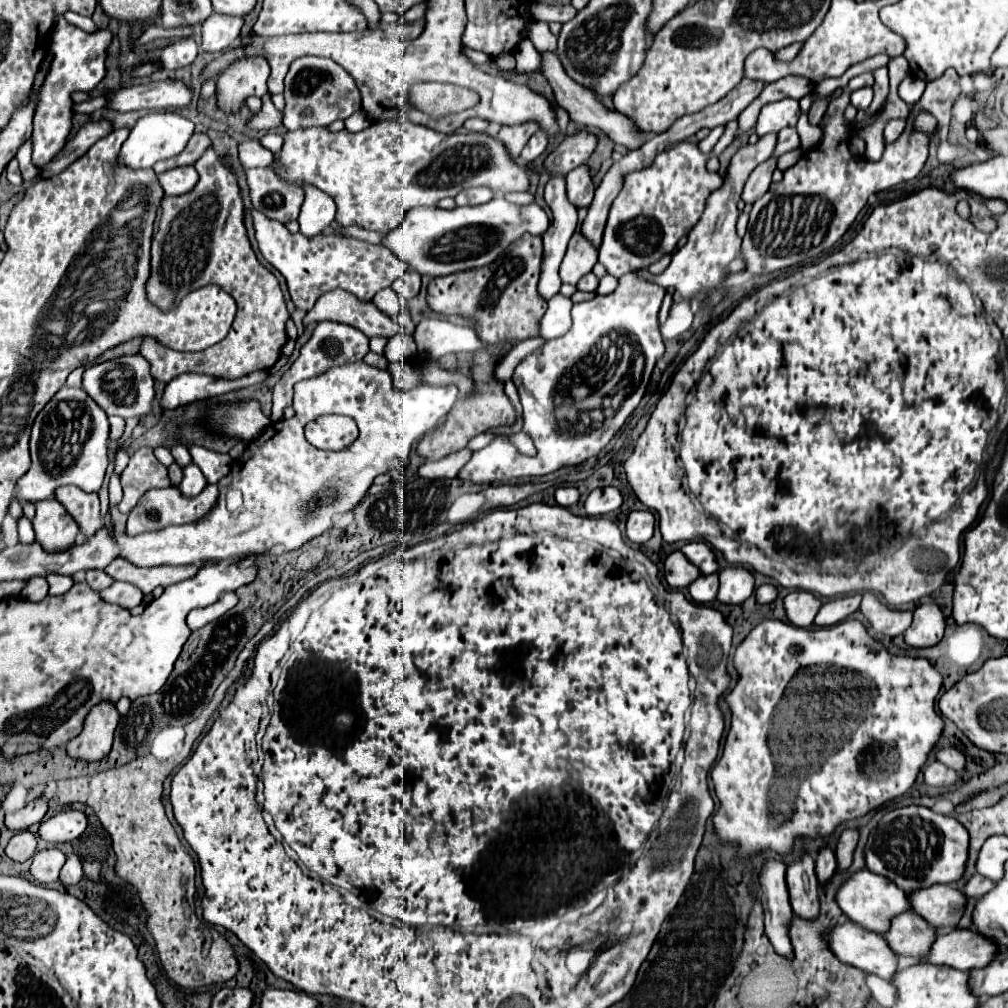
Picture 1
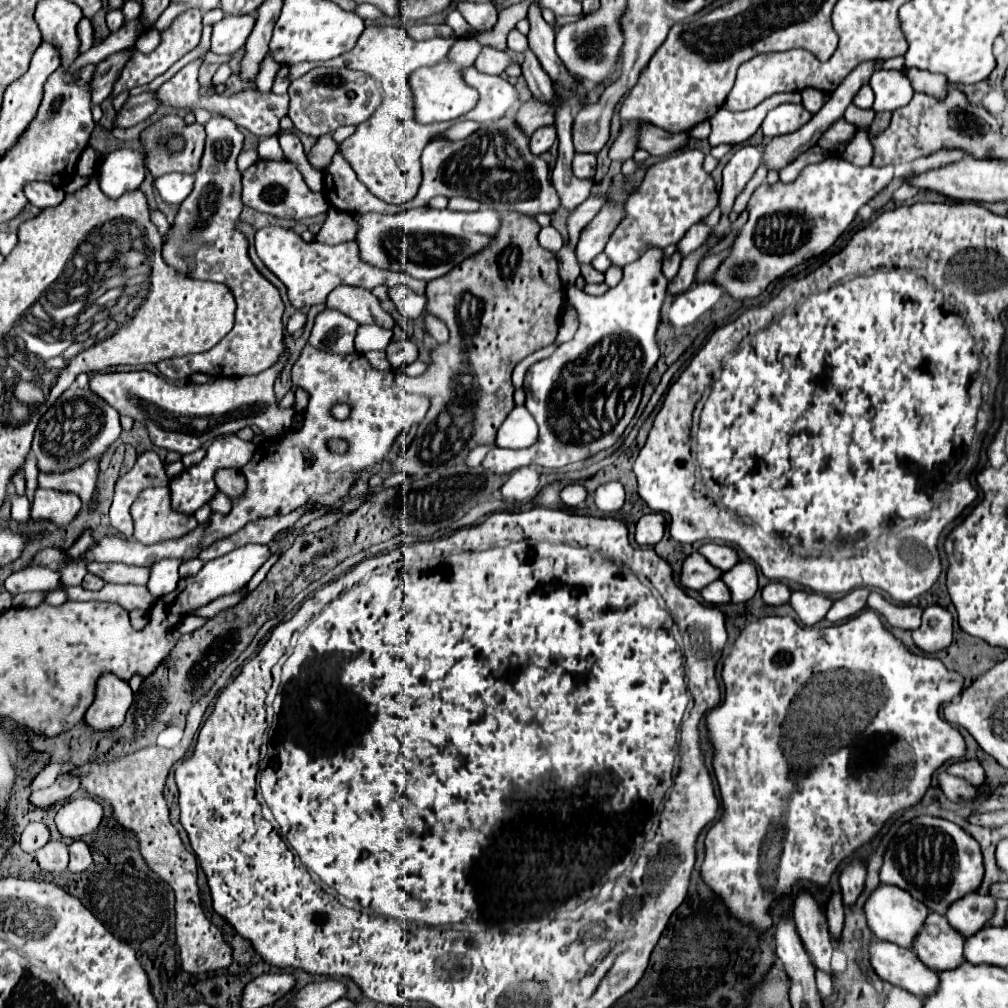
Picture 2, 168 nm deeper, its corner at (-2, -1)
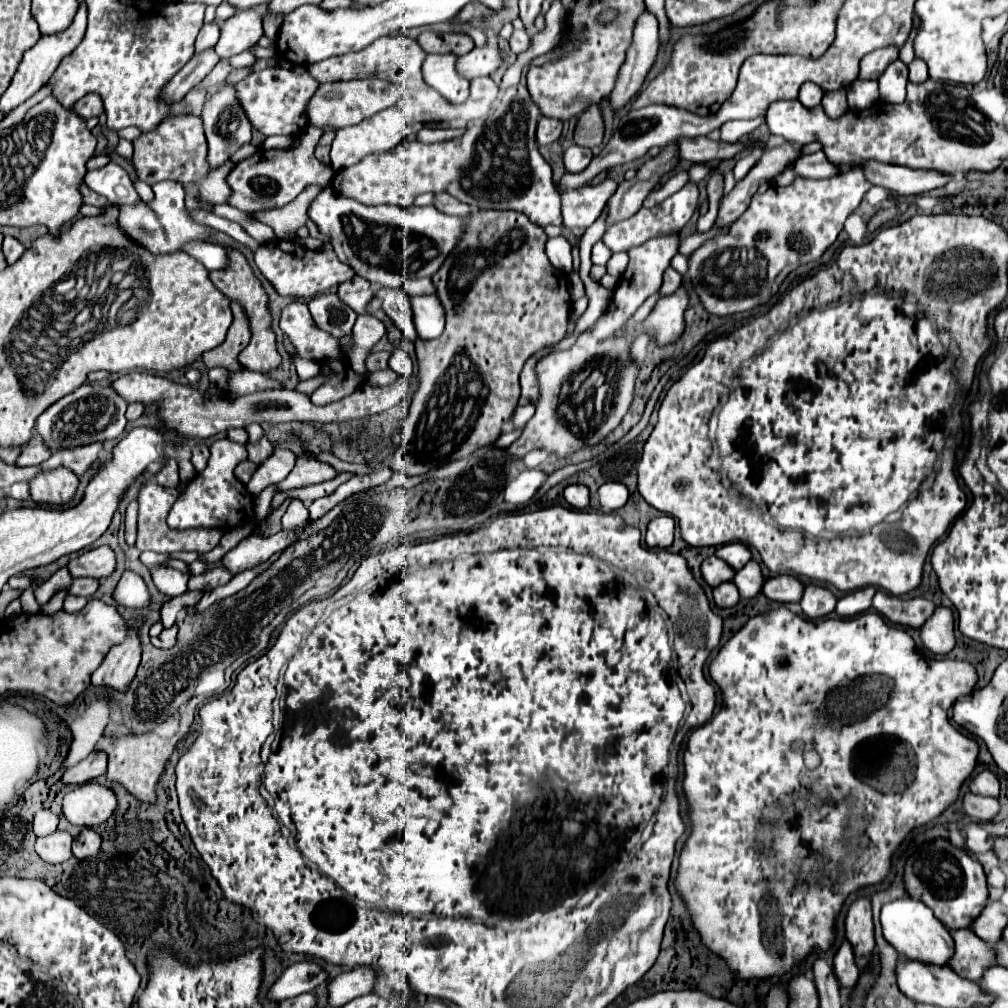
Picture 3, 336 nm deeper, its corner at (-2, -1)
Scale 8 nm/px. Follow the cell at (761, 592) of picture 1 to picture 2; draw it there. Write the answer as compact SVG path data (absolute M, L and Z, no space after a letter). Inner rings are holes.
M770 582L762 588L762 600L770 606L786 604L790 600L790 588L782 582Z

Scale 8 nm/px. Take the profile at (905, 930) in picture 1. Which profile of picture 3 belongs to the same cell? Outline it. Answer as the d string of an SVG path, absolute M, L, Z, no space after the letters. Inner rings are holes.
M956 930L952 938L956 942L956 954L950 960L950 968L956 970L958 976L976 982L984 976L984 968L996 966L996 952L992 952L992 946L980 940L972 930Z

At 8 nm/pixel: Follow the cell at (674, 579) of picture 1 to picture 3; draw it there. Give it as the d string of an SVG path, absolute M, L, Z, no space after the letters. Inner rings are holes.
M710 556L702 562L702 576L712 588L720 586L722 582L730 582L734 574L736 574L736 570L732 566L728 566L724 560L720 560L718 556Z

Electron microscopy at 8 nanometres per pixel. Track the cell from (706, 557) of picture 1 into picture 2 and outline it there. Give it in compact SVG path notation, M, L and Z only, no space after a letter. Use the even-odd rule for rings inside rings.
M704 544L698 548L698 552L716 568L720 568L722 572L730 570L736 562L738 562L738 554L730 548L730 546L722 546L722 544Z

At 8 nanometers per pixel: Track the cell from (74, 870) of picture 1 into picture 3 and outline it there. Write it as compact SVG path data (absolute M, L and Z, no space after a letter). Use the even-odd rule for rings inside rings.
M84 828L76 838L74 838L74 844L72 844L72 852L78 860L84 860L84 858L90 858L90 856L96 856L98 850L100 850L100 834L94 832L92 828Z

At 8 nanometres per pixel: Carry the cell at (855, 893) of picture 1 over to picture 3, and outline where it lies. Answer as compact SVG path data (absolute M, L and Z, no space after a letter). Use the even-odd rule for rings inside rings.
M900 898L882 908L882 930L884 938L906 958L910 960L920 960L924 964L936 964L936 966L946 966L948 960L952 958L954 952L954 940L948 932L948 928L936 920L936 916L922 904L920 900L914 898Z

